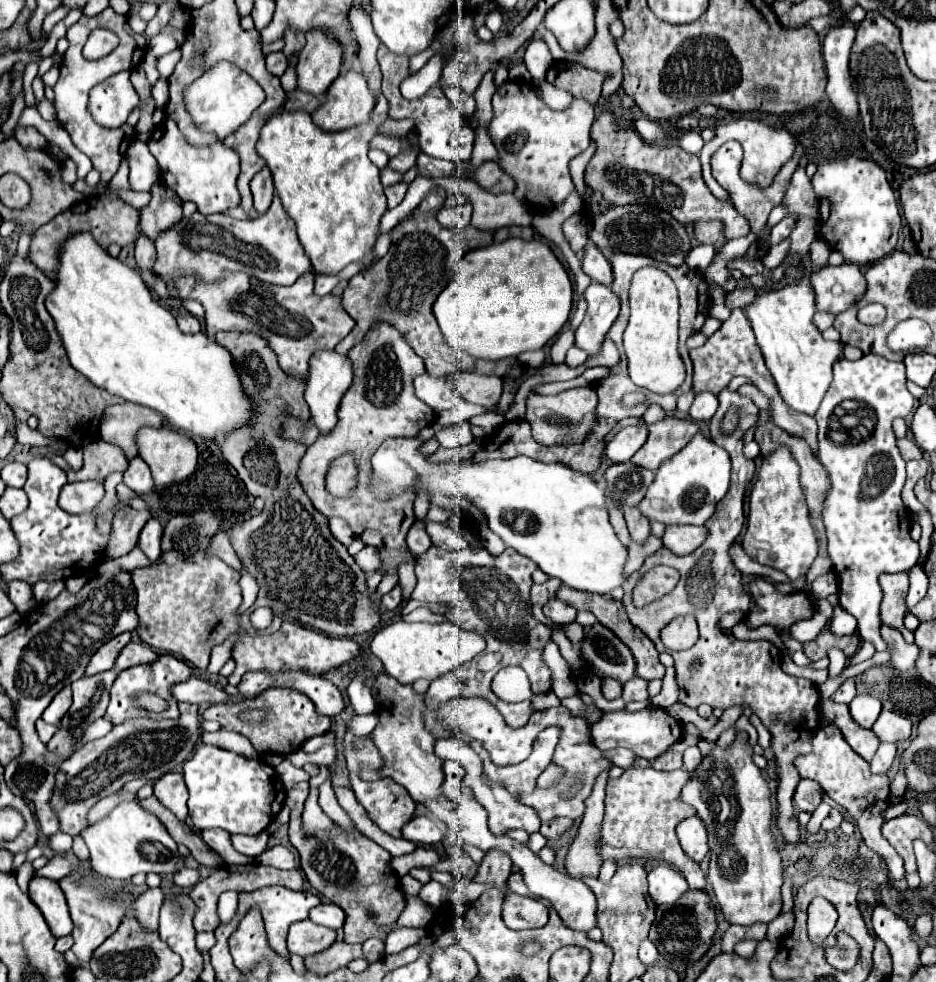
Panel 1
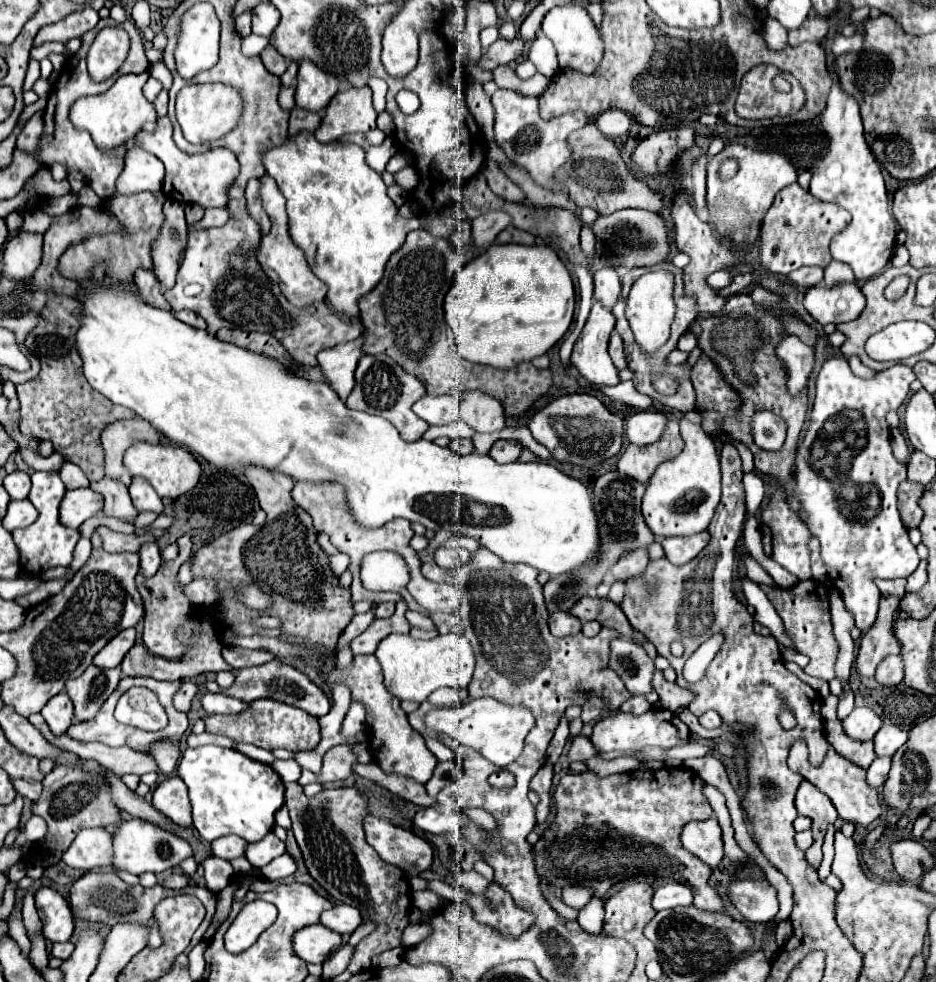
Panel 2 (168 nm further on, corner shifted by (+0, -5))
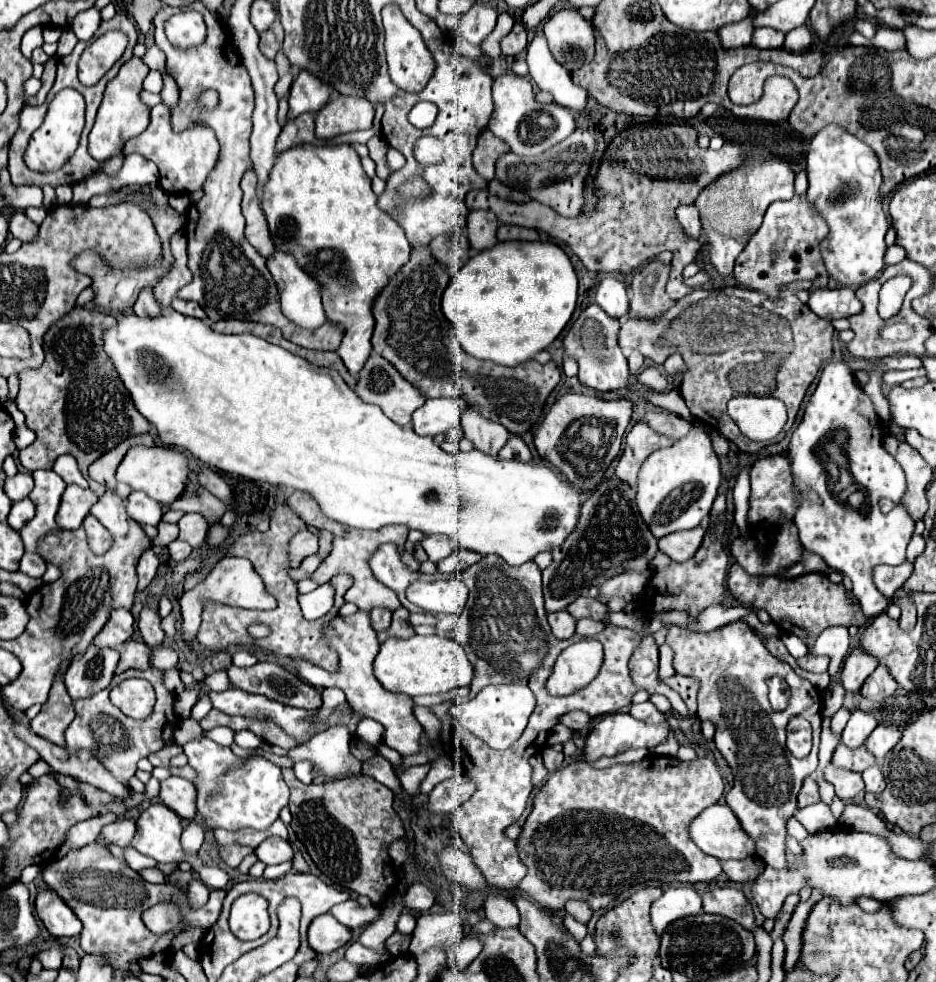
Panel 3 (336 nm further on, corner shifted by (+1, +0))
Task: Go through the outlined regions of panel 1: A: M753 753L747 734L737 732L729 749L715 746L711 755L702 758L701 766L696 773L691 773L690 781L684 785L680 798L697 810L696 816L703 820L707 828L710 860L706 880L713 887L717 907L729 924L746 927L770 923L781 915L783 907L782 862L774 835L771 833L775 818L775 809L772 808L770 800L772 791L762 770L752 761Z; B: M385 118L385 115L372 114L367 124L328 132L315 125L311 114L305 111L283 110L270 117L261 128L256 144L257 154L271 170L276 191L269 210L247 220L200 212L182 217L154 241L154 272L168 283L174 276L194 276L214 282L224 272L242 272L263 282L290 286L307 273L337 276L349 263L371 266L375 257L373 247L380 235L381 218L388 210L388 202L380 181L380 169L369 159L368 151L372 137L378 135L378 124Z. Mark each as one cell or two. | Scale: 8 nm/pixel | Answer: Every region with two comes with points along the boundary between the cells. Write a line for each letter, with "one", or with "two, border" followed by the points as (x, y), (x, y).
A: one
B: two, border (276, 193), (286, 214), (294, 223), (298, 241), (308, 257), (312, 269), (316, 273)

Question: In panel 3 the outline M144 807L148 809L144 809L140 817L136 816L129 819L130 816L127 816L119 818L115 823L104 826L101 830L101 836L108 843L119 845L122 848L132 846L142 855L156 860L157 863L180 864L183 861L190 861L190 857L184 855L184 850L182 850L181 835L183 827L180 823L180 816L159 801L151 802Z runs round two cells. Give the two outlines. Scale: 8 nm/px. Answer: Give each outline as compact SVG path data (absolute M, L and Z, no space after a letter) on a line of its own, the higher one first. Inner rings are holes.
M159 801L144 806L148 809L136 816L137 831L131 846L157 863L180 864L190 861L181 845L183 827L181 818Z
M130 816L119 818L115 823L104 826L101 830L101 836L108 843L119 845L119 847L126 848L131 846L132 838L134 838L137 831L136 818Z

